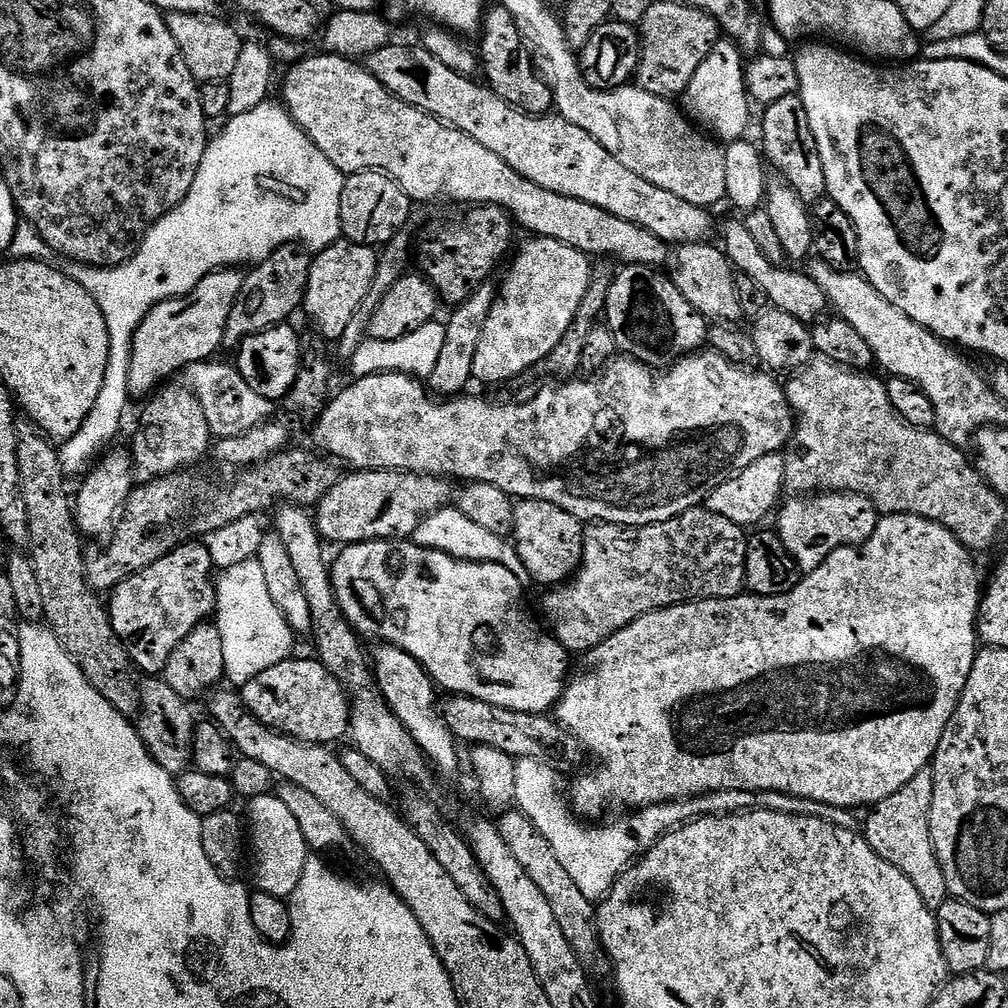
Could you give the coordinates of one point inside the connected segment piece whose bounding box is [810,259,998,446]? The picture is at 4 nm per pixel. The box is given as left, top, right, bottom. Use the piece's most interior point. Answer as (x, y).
(962, 400)

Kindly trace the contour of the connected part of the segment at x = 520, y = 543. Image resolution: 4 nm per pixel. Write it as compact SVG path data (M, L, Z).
M520 500L514 512L514 547L529 577L540 584L560 586L571 581L584 561L585 525L574 514L554 506L554 502Z

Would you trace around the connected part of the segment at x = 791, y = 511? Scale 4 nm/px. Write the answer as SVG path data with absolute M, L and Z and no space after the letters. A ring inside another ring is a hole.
M828 492L800 499L804 500L792 500L784 509L779 509L778 535L797 568L804 574L822 566L834 550L865 544L882 519L881 513L877 512L867 496L861 496L858 492Z

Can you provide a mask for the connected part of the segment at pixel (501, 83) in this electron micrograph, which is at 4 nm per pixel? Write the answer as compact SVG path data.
M496 6L496 9L489 11L482 21L482 33L484 37L480 40L480 56L478 52L478 60L484 63L484 76L487 87L492 88L498 98L506 101L511 108L517 108L520 112L525 112L528 116L547 116L553 111L554 101L552 98L552 86L547 79L539 80L536 72L532 69L533 57L530 55L529 49L526 47L523 38L520 37L518 26L514 22L514 18L502 6Z

